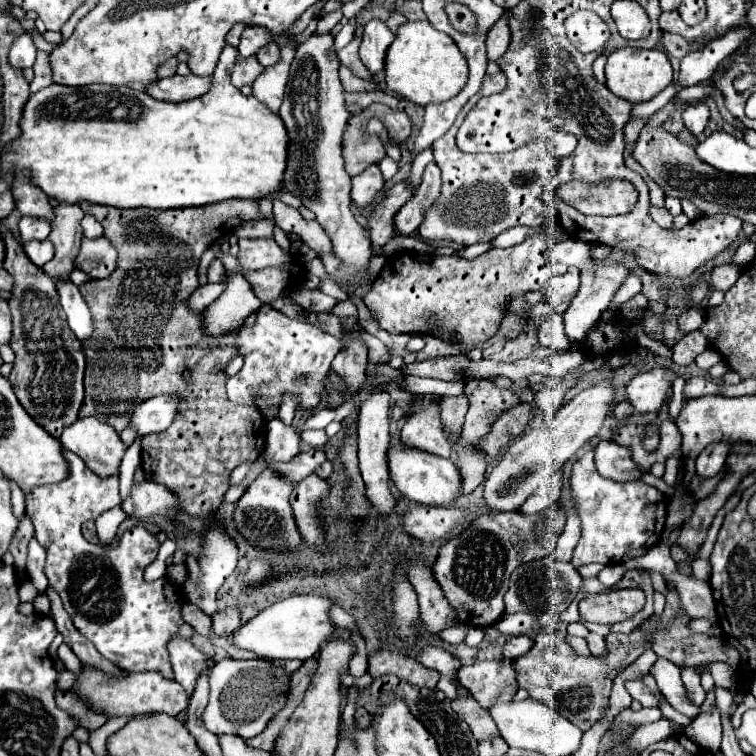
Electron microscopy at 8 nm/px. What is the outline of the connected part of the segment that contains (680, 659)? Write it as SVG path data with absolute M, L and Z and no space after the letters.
M668 583L668 593L665 595L666 604L663 613L658 618L662 619L660 629L651 637L651 647L658 657L664 657L680 667L695 667L712 661L722 661L728 663L732 669L738 667L738 651L734 651L734 647L726 645L726 641L722 641L720 637L708 637L708 635L696 635L688 629L688 617L682 615L680 609L680 601L678 595L672 587L672 583Z

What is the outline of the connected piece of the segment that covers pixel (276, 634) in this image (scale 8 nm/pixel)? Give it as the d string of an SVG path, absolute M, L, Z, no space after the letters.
M294 595L272 607L260 611L256 617L246 621L234 631L228 641L244 651L252 651L258 657L268 659L300 659L306 661L318 653L322 643L332 635L334 625L328 619L328 607L332 601L318 595Z

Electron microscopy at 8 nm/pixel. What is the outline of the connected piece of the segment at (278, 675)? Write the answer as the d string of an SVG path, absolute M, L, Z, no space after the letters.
M220 659L214 667L214 673L210 673L210 701L204 713L206 727L216 735L234 733L246 739L260 735L268 721L286 705L286 693L290 689L292 673L264 659Z

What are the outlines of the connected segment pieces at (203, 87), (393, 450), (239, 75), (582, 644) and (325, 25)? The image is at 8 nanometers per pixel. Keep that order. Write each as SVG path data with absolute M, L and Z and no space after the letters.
M172 75L166 79L156 79L154 83L146 85L146 93L160 101L180 103L190 101L192 97L200 97L210 89L212 77L198 77L198 75Z
M400 443L390 447L390 479L396 483L404 497L428 507L446 507L452 501L456 501L462 493L460 469L452 459L434 457L418 449L406 449Z
M238 57L234 69L232 69L232 85L238 89L244 85L252 85L256 77L264 71L264 67L256 61L256 57Z
M566 635L566 641L568 641L568 645L570 645L578 655L584 655L584 657L590 655L588 643L586 643L584 639L580 639L580 637L572 637L572 635Z
M338 9L338 11L334 11L334 13L330 13L330 15L326 15L324 19L320 19L320 21L318 21L318 29L314 31L314 35L330 31L330 29L340 21L340 19L342 19L342 11L340 11L340 9Z

